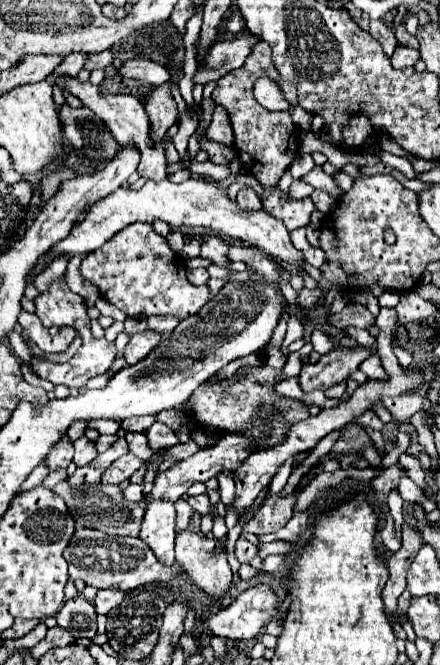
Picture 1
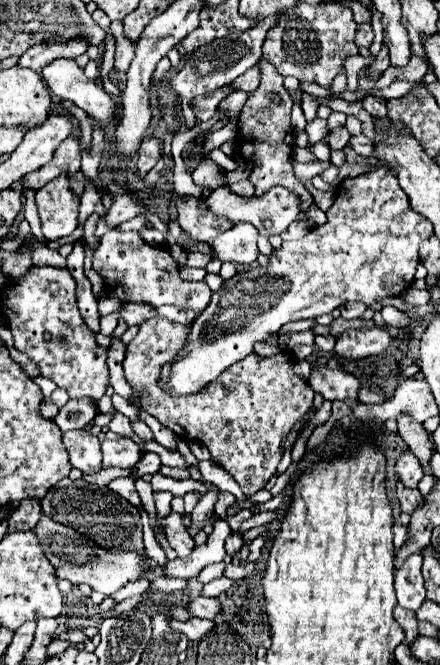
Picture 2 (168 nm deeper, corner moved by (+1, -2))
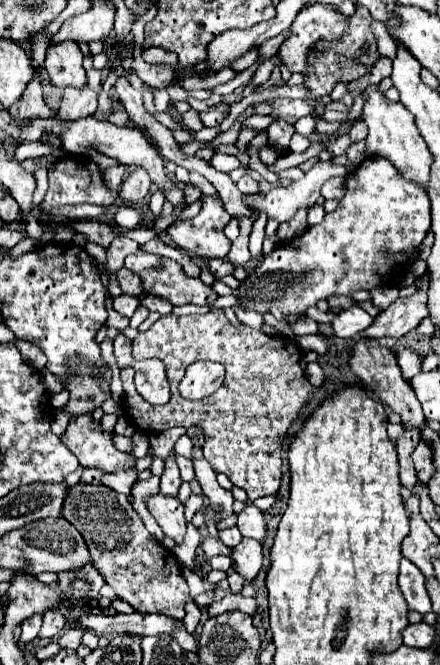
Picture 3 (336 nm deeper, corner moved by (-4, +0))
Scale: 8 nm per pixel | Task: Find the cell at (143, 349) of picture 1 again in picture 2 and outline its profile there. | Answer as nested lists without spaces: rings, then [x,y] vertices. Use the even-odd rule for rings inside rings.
[[[156,316],[140,324],[140,332],[128,344],[124,376],[140,396],[140,406],[162,426],[182,440],[204,442],[212,460],[234,476],[246,496],[262,490],[274,476],[284,452],[284,442],[292,426],[308,412],[314,400],[310,384],[294,374],[294,356],[288,350],[262,358],[256,352],[232,364],[216,382],[200,392],[182,397],[170,396],[158,388],[160,368],[174,360],[186,346],[190,324],[176,324]]]

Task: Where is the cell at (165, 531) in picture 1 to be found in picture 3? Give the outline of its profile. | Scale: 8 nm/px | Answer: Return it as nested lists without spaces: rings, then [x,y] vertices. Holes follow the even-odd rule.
[[[171,452],[171,456],[165,460],[165,472],[161,476],[161,494],[177,496],[179,486],[181,486],[181,476],[179,476],[179,468],[175,464],[175,452]]]

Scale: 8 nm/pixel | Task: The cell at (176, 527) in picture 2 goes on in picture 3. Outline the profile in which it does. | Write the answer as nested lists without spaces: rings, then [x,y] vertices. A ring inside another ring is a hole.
[[[157,494],[147,500],[147,508],[165,532],[165,536],[181,544],[185,538],[185,506],[177,498]]]

